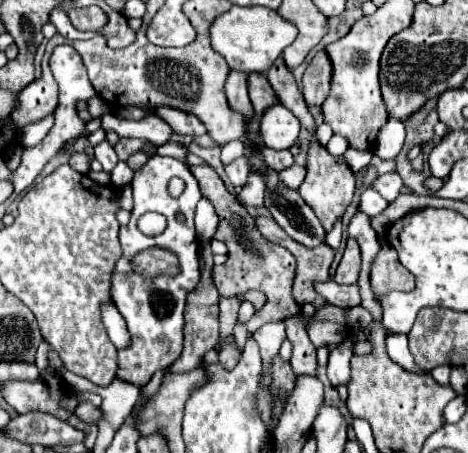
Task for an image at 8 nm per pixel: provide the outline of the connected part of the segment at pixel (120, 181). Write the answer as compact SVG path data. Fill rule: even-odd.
M117 163L117 167L111 171L111 183L115 187L125 185L127 181L131 181L131 177L133 177L133 171L125 163Z

